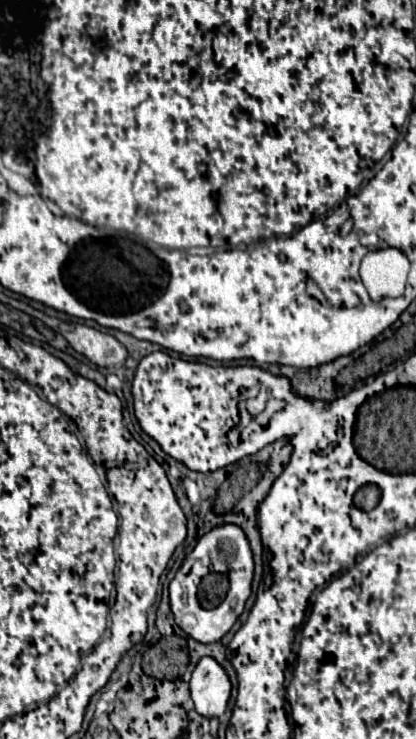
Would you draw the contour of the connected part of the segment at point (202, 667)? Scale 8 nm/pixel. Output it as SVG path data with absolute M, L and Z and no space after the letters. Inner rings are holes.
M203 657L191 675L191 699L203 717L221 717L227 709L231 683L223 667L211 657Z

